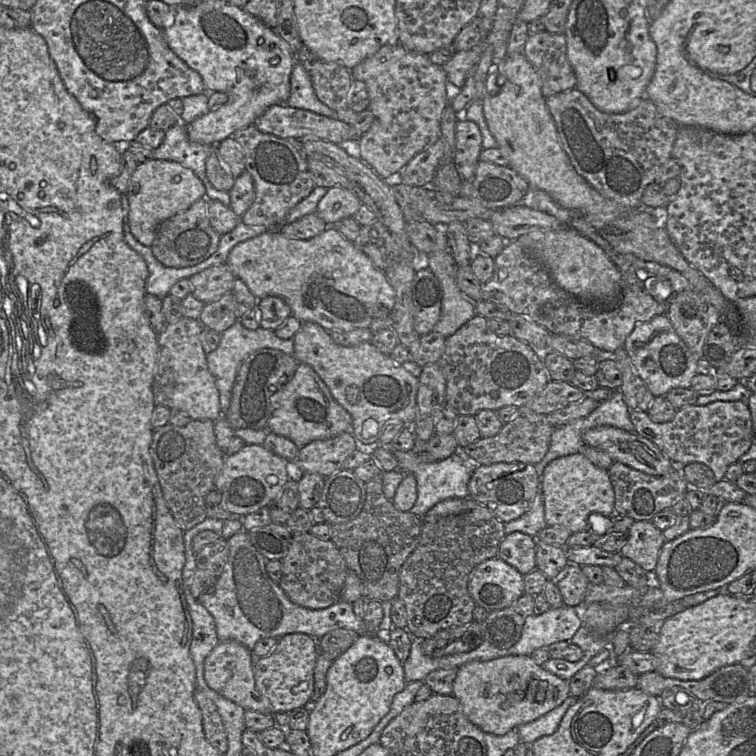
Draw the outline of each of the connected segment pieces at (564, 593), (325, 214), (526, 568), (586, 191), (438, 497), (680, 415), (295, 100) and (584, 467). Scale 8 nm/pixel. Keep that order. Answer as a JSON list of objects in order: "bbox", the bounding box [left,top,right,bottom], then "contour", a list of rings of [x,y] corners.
[{"bbox":[556,563,590,607],"contour":[[[568,563],[563,574],[556,580],[556,584],[564,605],[577,607],[584,603],[590,581],[582,572],[582,566]]]},{"bbox":[316,186,361,226],"contour":[[[334,186],[328,188],[319,201],[316,214],[328,226],[334,226],[344,218],[353,217],[361,204],[361,201],[352,190]]]},{"bbox":[497,531,537,575],"contour":[[[515,531],[506,534],[502,539],[497,557],[517,569],[522,575],[526,575],[537,569],[536,544],[535,538]]]},{"bbox":[482,53,637,230],"contour":[[[524,53],[507,55],[499,69],[502,71],[500,77],[505,81],[497,95],[486,91],[482,105],[489,130],[508,158],[509,166],[526,180],[530,188],[548,193],[563,208],[579,211],[597,230],[622,216],[633,215],[637,210],[606,199],[576,172],[561,145],[542,94],[540,77]]]},{"bbox":[393,451,477,517],"contour":[[[393,451],[393,454],[398,462],[397,470],[404,474],[412,474],[416,478],[417,499],[410,512],[418,517],[424,517],[433,506],[443,500],[469,497],[468,482],[477,466],[470,459],[463,459],[453,453],[444,460],[424,463],[420,461],[416,451]]]},{"bbox":[629,401,754,482],"contour":[[[742,401],[687,405],[678,409],[672,420],[663,423],[652,421],[645,411],[630,410],[629,417],[635,433],[656,445],[675,466],[702,463],[712,470],[716,482],[725,479],[727,468],[736,463],[754,442],[750,409]]]},{"bbox":[286,47,336,119],"contour":[[[302,47],[294,51],[295,65],[290,78],[290,95],[286,105],[294,108],[310,110],[320,115],[336,119],[336,111],[330,109],[317,97],[305,61],[312,61],[310,51]]]},{"bbox":[541,452,614,534],"contour":[[[579,452],[547,464],[542,474],[541,492],[547,526],[564,527],[571,534],[586,531],[587,518],[592,513],[606,517],[614,513],[614,491],[607,470],[594,465]]]}]

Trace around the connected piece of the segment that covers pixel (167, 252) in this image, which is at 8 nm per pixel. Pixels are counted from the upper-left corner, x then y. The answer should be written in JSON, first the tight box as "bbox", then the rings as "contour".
{"bbox":[150,198,221,268],"contour":[[[201,198],[188,209],[163,221],[150,246],[154,257],[164,266],[186,268],[209,258],[218,248],[221,235],[211,226],[207,214],[207,199]]]}

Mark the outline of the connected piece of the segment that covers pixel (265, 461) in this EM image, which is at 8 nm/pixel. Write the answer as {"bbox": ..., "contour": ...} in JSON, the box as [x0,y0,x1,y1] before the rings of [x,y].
{"bbox":[215,444,288,516],"contour":[[[246,444],[240,451],[226,455],[215,480],[215,488],[221,493],[223,504],[234,516],[257,512],[279,497],[288,481],[288,460],[274,454],[264,445]]]}

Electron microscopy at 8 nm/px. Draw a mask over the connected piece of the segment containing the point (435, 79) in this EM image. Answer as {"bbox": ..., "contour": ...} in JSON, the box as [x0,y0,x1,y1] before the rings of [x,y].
{"bbox":[351,43,449,178],"contour":[[[400,43],[384,45],[377,52],[362,60],[351,69],[352,78],[363,81],[369,94],[368,108],[374,115],[373,123],[356,143],[358,157],[370,166],[381,178],[401,172],[421,151],[441,138],[441,119],[449,104],[447,74],[443,66],[430,61],[429,55],[407,50]]]}

